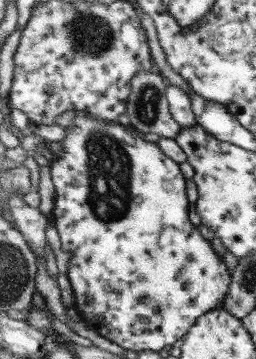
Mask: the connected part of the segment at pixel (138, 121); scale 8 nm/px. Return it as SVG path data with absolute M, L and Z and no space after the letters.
M157 72L141 73L133 82L133 92L127 102L125 120L142 133L153 132L159 137L175 139L181 134L179 124L171 114L167 98L169 83Z

